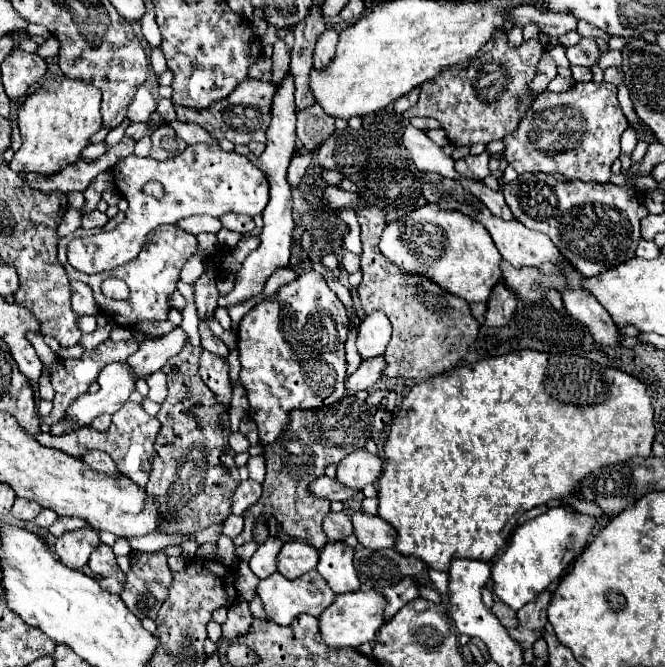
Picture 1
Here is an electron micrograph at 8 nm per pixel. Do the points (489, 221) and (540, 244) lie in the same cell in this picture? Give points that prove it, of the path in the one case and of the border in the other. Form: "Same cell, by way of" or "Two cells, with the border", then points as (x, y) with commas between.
Same cell, by way of (515, 236)

